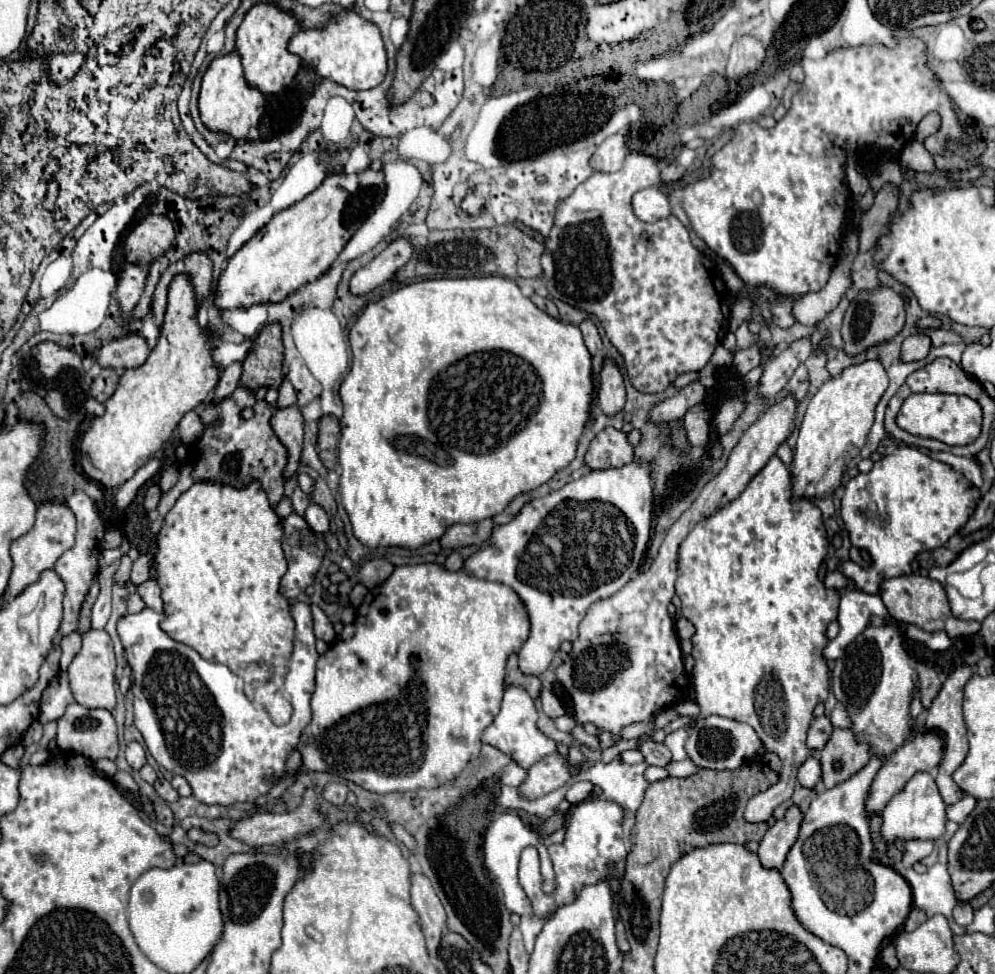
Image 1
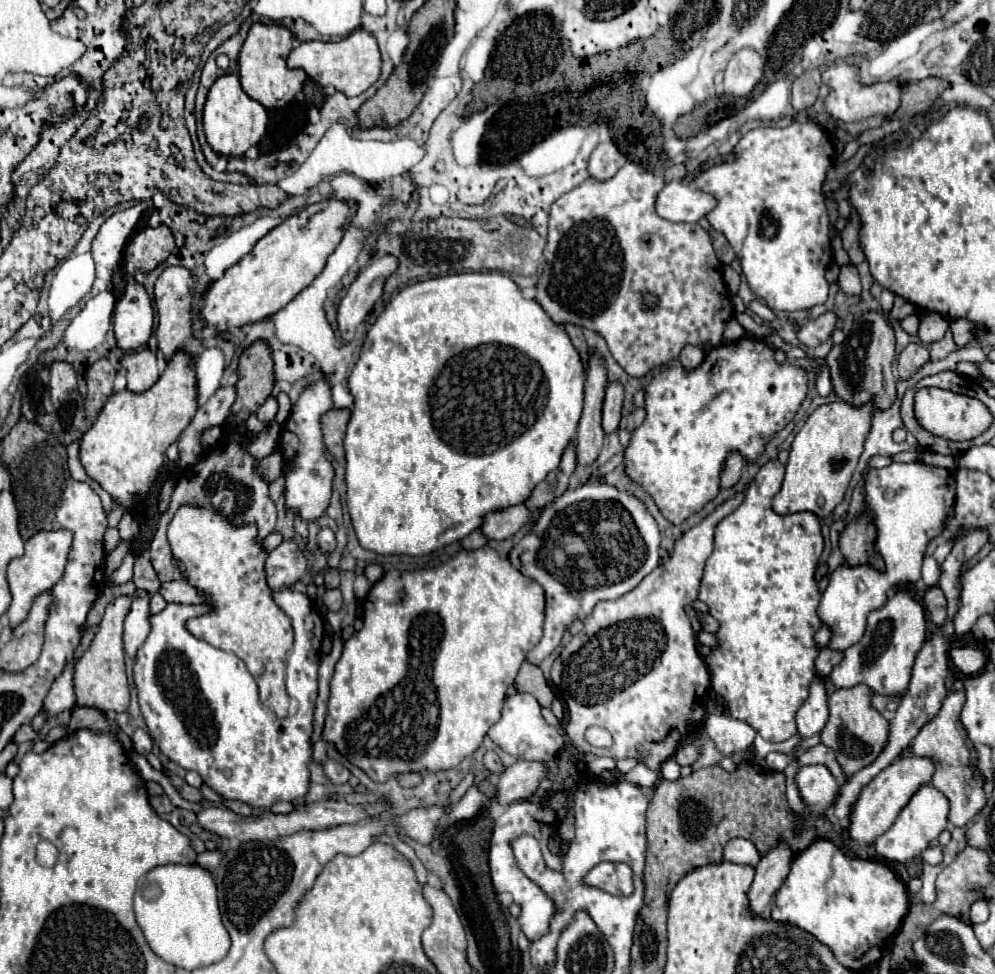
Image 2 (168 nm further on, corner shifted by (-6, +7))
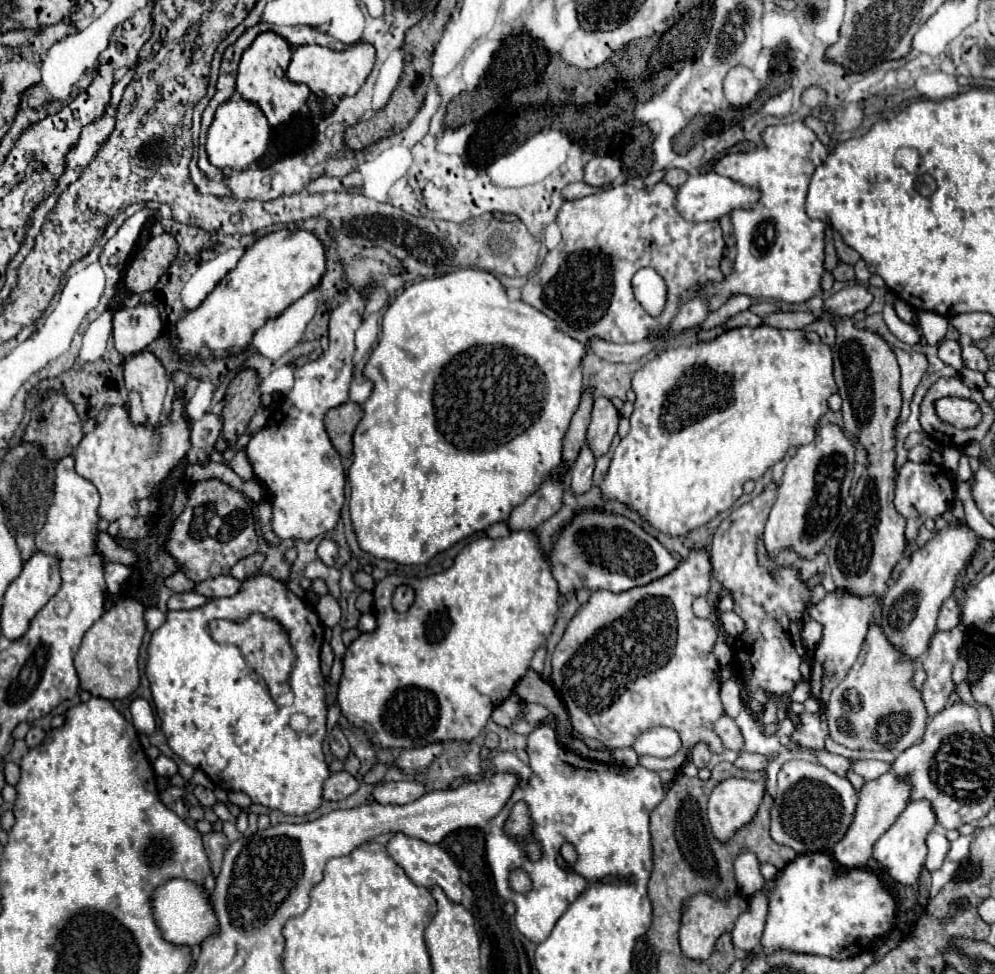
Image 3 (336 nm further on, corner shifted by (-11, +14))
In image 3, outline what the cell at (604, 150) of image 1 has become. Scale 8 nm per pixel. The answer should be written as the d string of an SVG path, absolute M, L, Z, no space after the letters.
M595 154L585 166L585 182L591 186L611 184L623 170L623 162L615 156Z

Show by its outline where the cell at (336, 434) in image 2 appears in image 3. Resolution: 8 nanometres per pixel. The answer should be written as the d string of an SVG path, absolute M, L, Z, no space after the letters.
M345 402L337 408L331 408L325 414L327 434L341 456L347 456L347 458L351 456L351 450L353 450L351 436L353 436L353 430L361 416L363 416L363 410L355 402Z

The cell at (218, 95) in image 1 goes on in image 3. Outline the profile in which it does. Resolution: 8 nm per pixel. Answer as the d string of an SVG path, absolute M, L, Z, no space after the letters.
M235 94L229 100L225 100L215 112L207 134L207 156L211 164L215 164L221 170L247 168L265 154L269 132L271 128L267 124L267 118L263 116L263 110L257 104L251 104L251 100L243 100L239 94Z

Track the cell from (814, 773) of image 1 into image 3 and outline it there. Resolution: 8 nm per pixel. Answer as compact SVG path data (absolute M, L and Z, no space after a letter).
M789 760L779 772L779 790L771 806L771 838L777 844L791 846L797 854L831 850L847 832L857 804L857 792L851 782L821 764Z

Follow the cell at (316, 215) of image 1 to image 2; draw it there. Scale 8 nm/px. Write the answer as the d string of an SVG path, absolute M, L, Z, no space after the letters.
M332 197L328 201L308 205L300 215L288 217L282 225L270 231L270 235L264 235L246 259L238 261L222 279L210 285L200 311L206 327L216 327L218 335L224 335L232 327L240 329L284 309L324 269L328 255L338 247L344 227L354 213L356 205L348 205L346 201Z

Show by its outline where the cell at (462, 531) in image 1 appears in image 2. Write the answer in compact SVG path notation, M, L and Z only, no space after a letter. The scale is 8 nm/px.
M522 503L522 505L514 505L514 507L508 507L508 509L490 513L480 529L488 539L502 541L502 539L514 537L530 521L530 517L532 517L532 513Z

